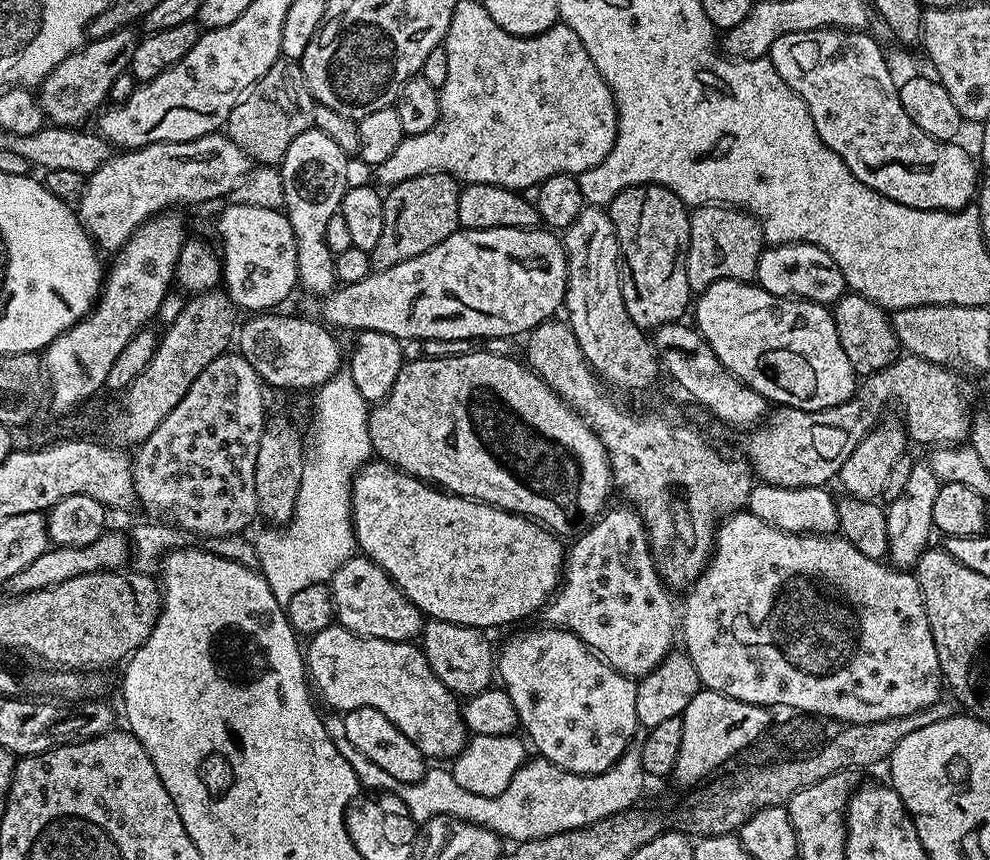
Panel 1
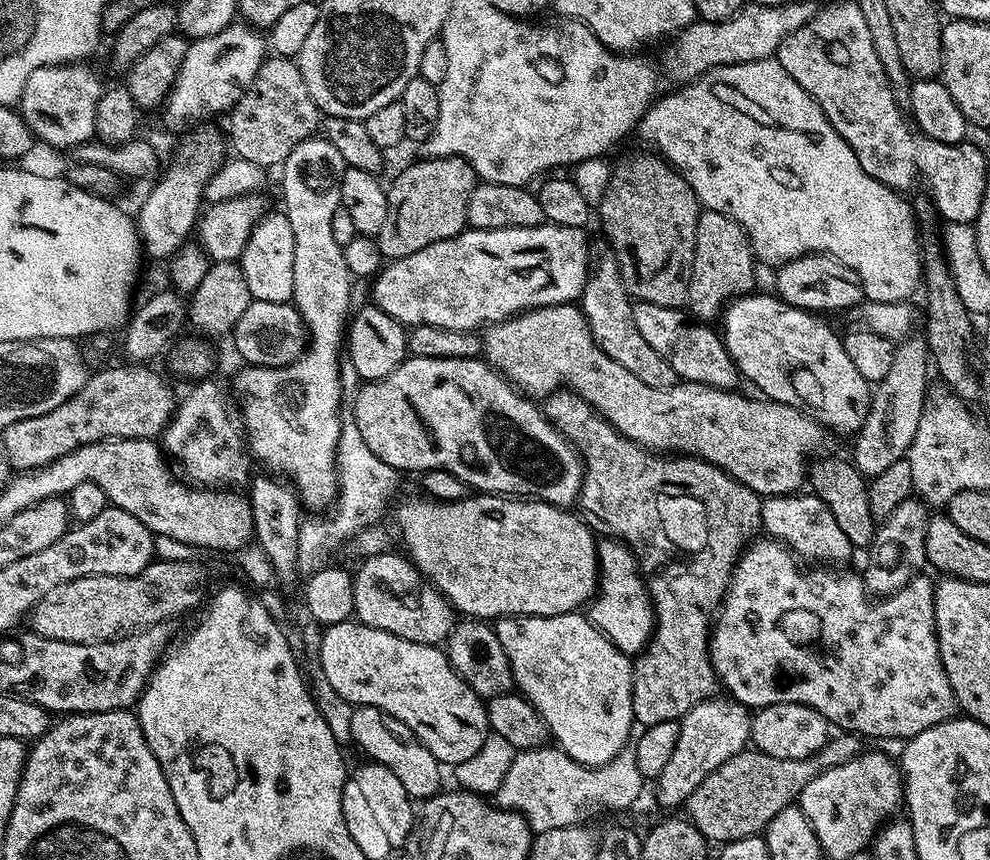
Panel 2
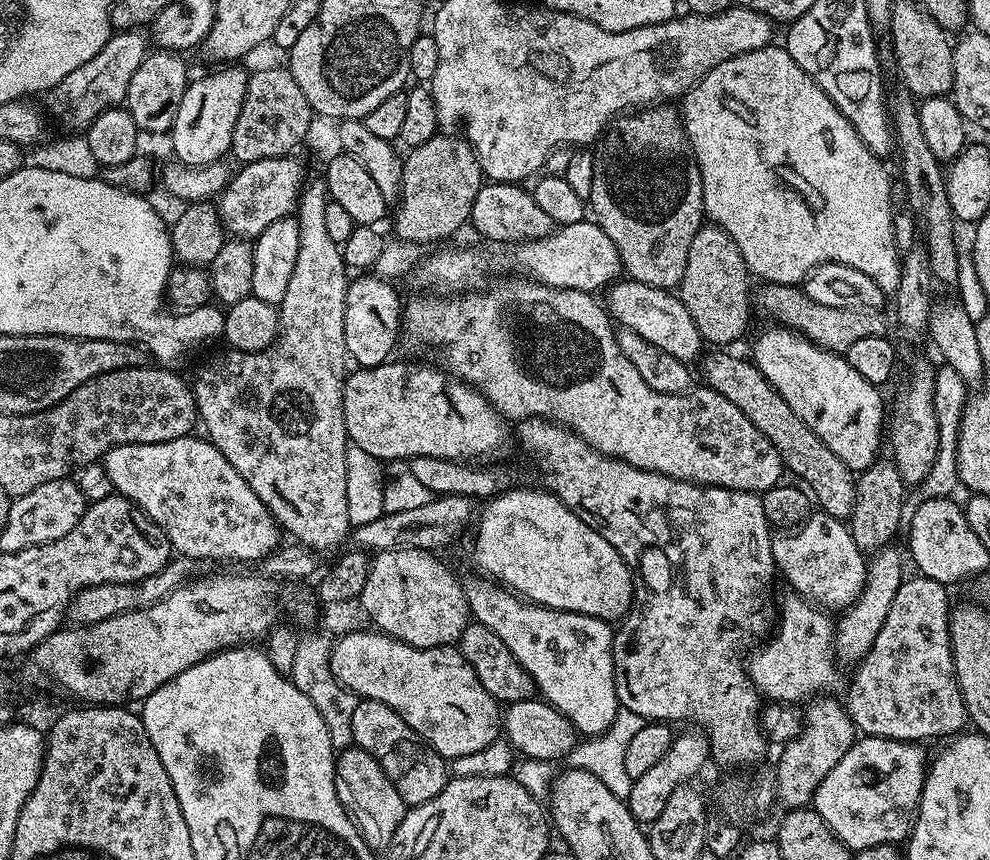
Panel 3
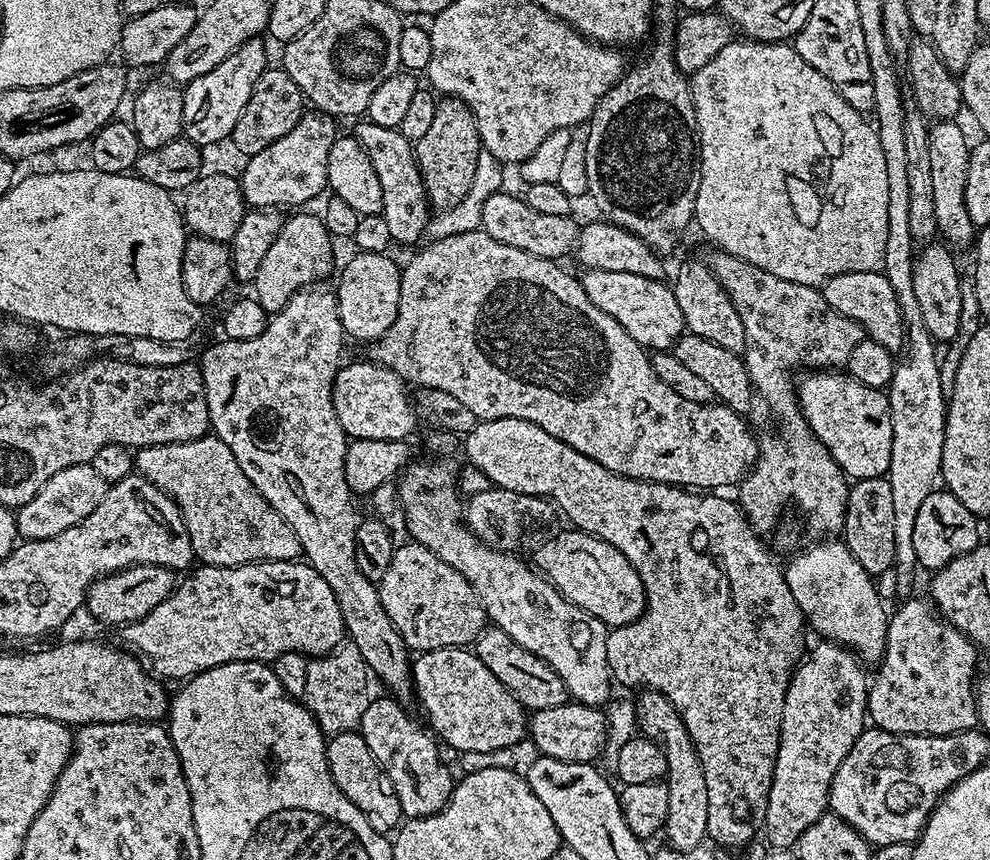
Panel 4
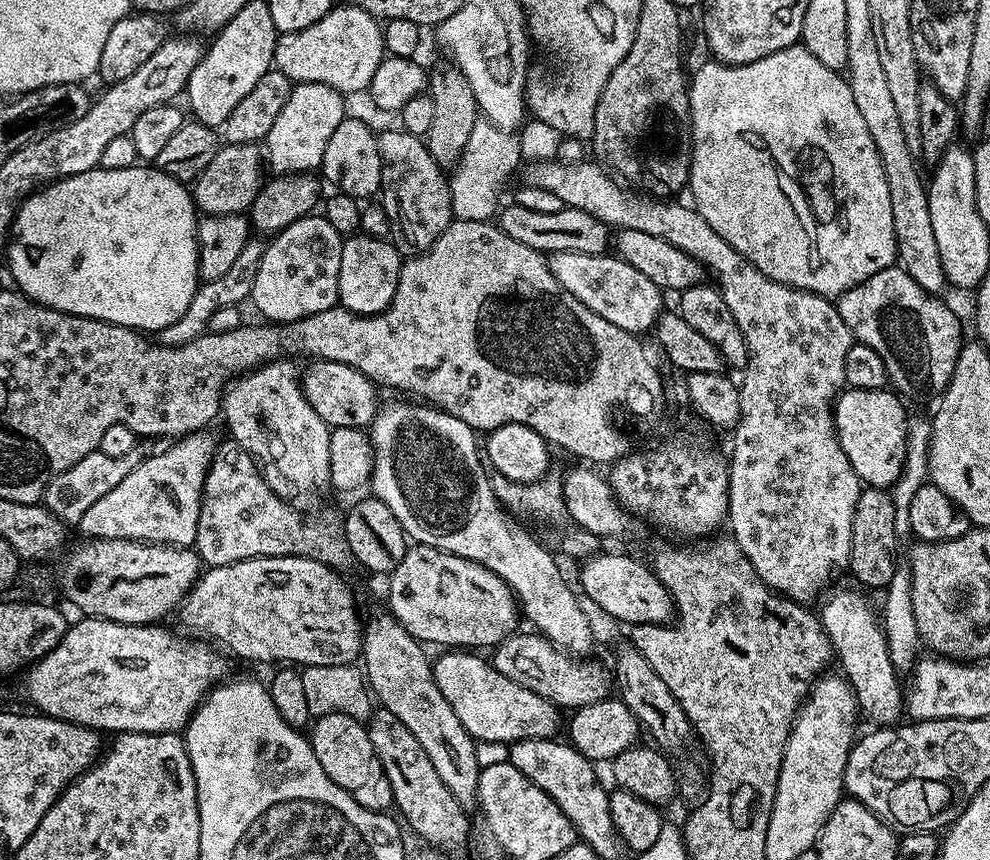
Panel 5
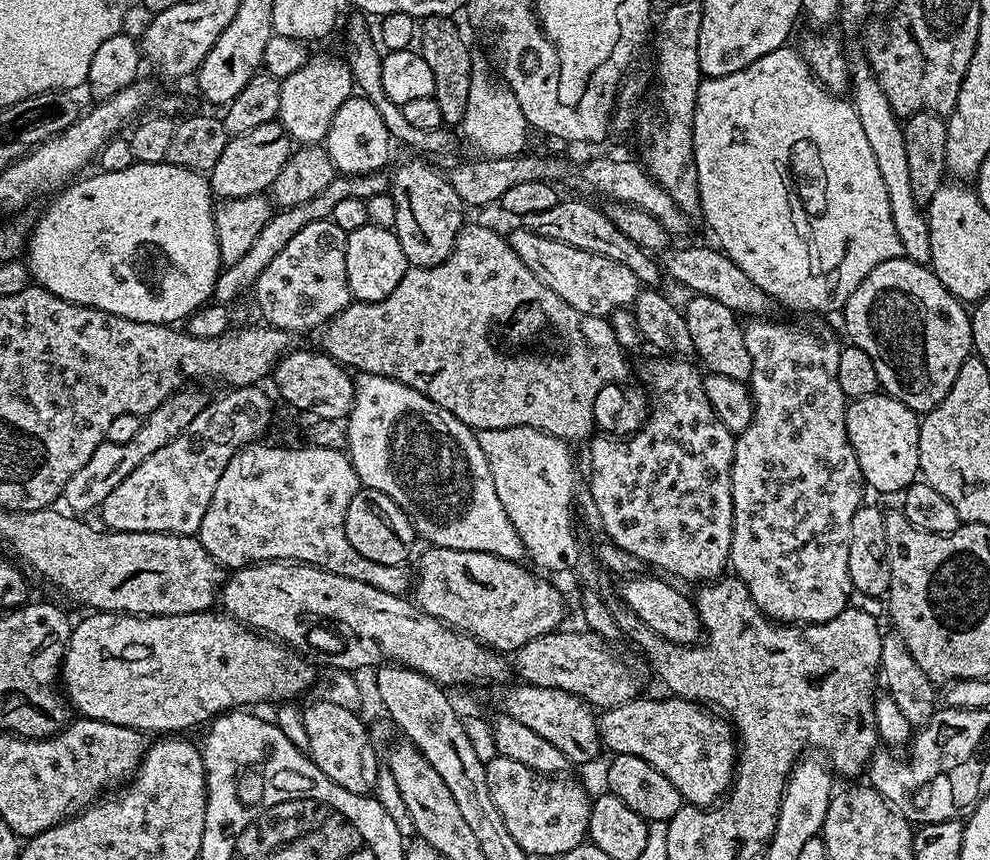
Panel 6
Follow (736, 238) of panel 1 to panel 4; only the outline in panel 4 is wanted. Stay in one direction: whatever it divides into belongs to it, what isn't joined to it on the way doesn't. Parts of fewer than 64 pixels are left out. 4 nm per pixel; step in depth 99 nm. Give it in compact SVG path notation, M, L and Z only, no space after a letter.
M692 260L680 268L676 276L676 284L671 285L674 298L684 311L684 323L687 331L698 338L706 338L706 342L714 342L714 346L722 346L722 350L743 353L746 346L746 330L742 326L742 318L738 318L738 310L734 302L726 294L726 290L714 278L707 263Z

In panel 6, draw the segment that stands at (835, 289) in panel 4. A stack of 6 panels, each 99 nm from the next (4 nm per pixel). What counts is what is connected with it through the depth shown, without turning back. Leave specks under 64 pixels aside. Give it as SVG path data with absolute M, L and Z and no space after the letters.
M905 255L874 266L858 290L854 290L844 303L843 316L844 328L852 339L849 341L870 354L870 362L874 362L874 370L878 370L880 388L917 414L934 410L934 406L950 394L954 378L958 378L958 370L962 370L962 362L966 362L974 352L969 309L952 296L942 282L938 282L928 264L919 264Z

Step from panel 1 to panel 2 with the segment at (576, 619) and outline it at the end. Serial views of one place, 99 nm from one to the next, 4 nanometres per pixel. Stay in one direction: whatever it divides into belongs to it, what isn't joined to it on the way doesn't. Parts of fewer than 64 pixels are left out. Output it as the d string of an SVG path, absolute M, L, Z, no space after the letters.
M604 538L596 550L598 561L598 587L586 608L586 615L597 630L618 650L629 654L644 651L645 644L652 639L654 631L654 609L648 599L648 589L636 556L619 538Z

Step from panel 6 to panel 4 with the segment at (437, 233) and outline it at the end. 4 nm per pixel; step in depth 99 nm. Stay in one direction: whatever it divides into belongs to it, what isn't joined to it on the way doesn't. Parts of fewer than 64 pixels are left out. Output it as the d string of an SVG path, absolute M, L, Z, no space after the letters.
M367 118L361 119L357 124L360 125L354 129L356 140L362 150L366 150L370 162L374 162L374 170L382 186L382 215L386 218L386 226L390 226L393 241L398 244L412 244L420 235L429 231L430 223L430 201L424 189L420 166L416 161L413 141L406 139L399 128L378 126Z

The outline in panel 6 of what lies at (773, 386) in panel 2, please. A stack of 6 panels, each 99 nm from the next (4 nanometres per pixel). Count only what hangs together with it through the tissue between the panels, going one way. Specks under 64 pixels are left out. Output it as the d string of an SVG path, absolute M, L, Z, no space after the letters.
M877 394L851 401L844 421L850 446L864 475L864 483L871 491L873 488L876 492L900 494L911 484L917 483L920 476L918 438L921 422L917 413L911 412L890 395Z

